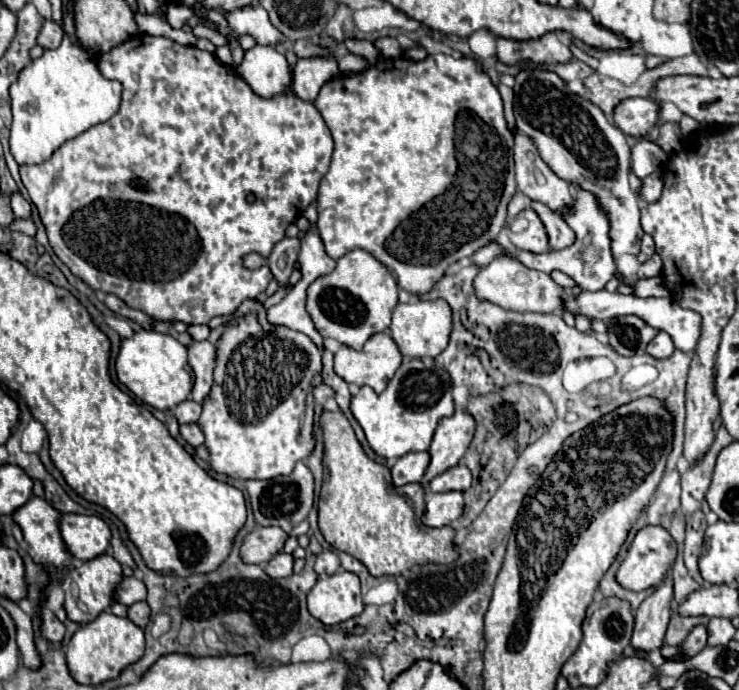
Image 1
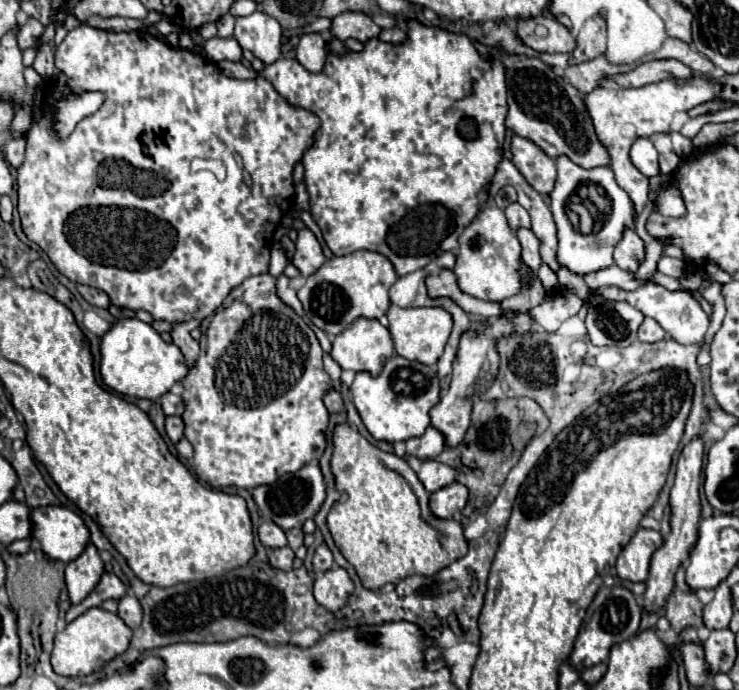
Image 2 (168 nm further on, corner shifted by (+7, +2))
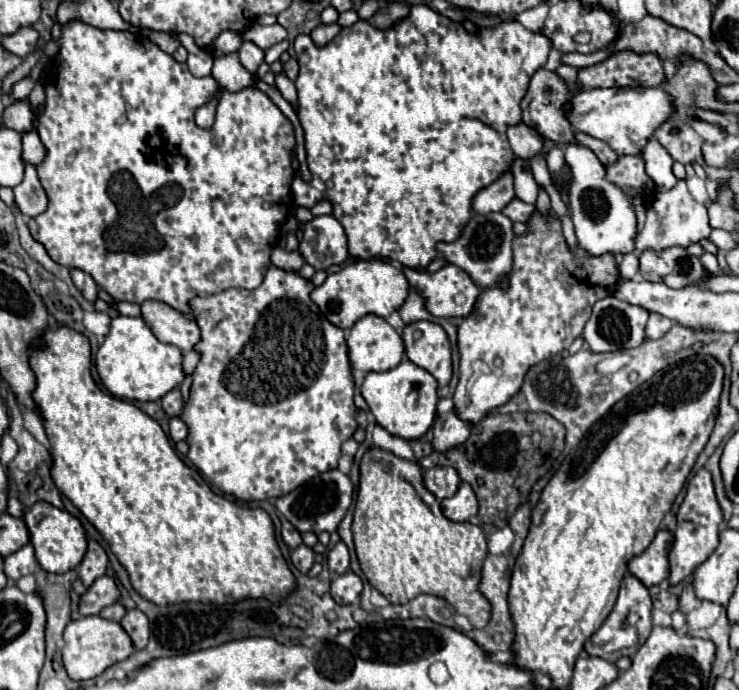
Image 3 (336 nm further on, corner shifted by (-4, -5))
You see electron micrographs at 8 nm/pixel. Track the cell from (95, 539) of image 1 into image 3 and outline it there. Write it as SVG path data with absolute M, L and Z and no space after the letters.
M39 501L23 515L23 519L31 533L31 545L35 547L35 557L45 571L67 573L81 563L81 559L87 551L87 537L85 537L85 529L81 525L81 521L77 517L73 517L65 509L57 509L45 501Z

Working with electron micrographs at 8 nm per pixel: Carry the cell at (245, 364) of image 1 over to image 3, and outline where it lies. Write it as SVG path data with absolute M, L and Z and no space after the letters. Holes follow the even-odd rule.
M269 267L265 273L263 283L253 289L253 291L245 291L245 289L227 289L221 291L217 295L209 295L209 297L195 297L191 301L191 307L195 311L195 319L197 325L201 327L201 341L195 345L195 349L201 353L201 361L193 373L193 383L189 389L189 401L183 409L181 419L187 423L189 427L189 453L187 457L191 459L191 463L211 481L213 487L217 487L223 493L229 493L241 501L263 501L263 499L277 499L281 495L287 495L289 491L293 491L295 487L303 485L305 481L329 471L337 467L337 459L341 455L341 445L343 441L351 439L357 421L355 421L355 403L353 403L353 391L355 391L355 383L353 383L353 373L351 373L351 365L349 365L349 357L347 357L347 345L345 345L345 333L331 325L317 309L317 305L309 299L309 293L315 289L315 285L307 279L301 279L297 273L289 273L283 271L279 267ZM207 319L219 319L213 323L213 327L207 327Z

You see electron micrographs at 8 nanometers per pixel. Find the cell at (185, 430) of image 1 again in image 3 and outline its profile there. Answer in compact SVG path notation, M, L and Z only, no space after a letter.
M175 417L175 419L171 419L171 423L169 423L169 433L171 433L171 439L175 441L175 443L179 443L179 441L185 441L187 439L187 425L179 419L179 417Z

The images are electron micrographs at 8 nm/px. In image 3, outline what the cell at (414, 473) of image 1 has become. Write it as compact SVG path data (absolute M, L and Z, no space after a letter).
M455 411L443 413L437 417L433 429L431 429L431 447L437 453L445 453L453 447L459 447L467 441L471 433L471 425L461 421Z

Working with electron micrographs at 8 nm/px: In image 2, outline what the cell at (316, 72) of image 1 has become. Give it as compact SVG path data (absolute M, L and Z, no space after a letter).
M304 34L296 46L296 58L304 68L310 72L320 72L324 66L324 56L326 56L326 40L318 34Z

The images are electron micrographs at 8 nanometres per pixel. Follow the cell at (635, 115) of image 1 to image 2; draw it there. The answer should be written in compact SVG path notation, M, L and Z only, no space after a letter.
M692 76L688 80L668 78L668 80L654 82L654 84L646 84L642 88L622 88L612 80L604 79L598 88L594 88L590 94L584 96L584 104L592 118L596 136L610 154L610 168L616 176L616 182L630 196L638 214L644 210L644 206L648 202L650 180L638 172L638 168L632 164L632 160L628 156L632 142L640 136L652 136L656 132L670 132L672 118L678 112L688 112L688 110L696 108L698 104L718 100L720 92L722 92L722 84L718 80Z

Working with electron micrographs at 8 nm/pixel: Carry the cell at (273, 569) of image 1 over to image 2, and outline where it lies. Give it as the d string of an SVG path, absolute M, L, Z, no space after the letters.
M290 546L284 548L276 548L276 550L268 550L270 556L270 564L274 568L280 570L292 570L292 562L294 562L294 550Z

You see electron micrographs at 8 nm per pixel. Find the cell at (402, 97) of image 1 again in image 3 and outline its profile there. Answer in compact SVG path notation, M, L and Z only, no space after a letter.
M413 5L407 19L397 23L395 27L381 31L371 27L367 21L357 21L351 27L343 27L341 33L327 43L325 47L315 47L309 35L299 35L295 39L295 51L299 61L299 77L295 79L297 87L297 117L301 121L305 133L305 151L307 151L307 165L311 171L311 181L293 179L291 191L293 199L299 207L313 207L319 201L329 201L333 205L333 217L345 227L347 243L349 243L349 257L351 259L371 259L375 255L387 257L391 261L401 263L403 267L423 271L435 257L437 257L437 243L453 243L459 239L463 227L471 219L471 205L477 191L491 185L499 179L505 171L509 171L515 153L507 143L507 127L521 121L521 99L527 93L531 75L545 65L549 53L549 39L541 33L531 33L519 21L507 21L493 29L487 29L473 35L465 31L461 23L455 23L427 5Z

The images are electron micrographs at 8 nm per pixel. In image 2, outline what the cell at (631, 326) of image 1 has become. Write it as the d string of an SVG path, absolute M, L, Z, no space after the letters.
M590 290L586 328L594 346L630 346L636 340L642 320L644 314L638 308L626 302L606 300L598 290Z

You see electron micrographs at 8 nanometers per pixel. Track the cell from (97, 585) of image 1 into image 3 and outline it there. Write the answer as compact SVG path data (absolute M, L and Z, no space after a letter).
M89 541L89 549L87 549L81 565L77 567L77 573L79 573L79 579L83 581L83 585L91 587L91 583L97 577L103 577L107 563L109 563L109 559L107 559L105 549L97 541Z

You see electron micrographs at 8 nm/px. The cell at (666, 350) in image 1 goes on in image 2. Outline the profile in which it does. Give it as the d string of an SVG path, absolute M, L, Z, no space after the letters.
M644 318L644 322L638 328L638 338L642 342L652 342L652 340L660 340L660 336L666 336L662 326L654 318Z

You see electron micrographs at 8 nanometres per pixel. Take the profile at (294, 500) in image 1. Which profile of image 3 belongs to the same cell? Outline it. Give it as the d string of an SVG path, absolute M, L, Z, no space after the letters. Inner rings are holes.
M339 469L327 471L323 475L317 475L313 479L313 487L311 483L305 483L301 487L297 487L295 491L277 497L275 499L275 507L281 511L281 515L301 533L313 531L313 533L321 533L321 531L335 531L339 521L343 519L343 515L347 513L349 505L351 505L351 497L353 497L353 485L349 481L349 477L345 473L341 473ZM313 509L313 515L311 515Z

